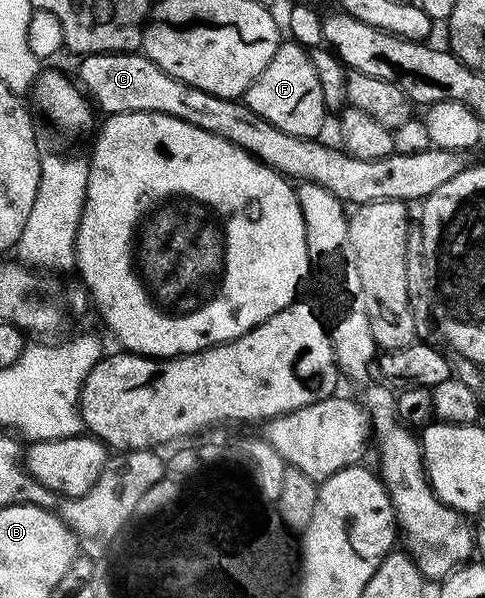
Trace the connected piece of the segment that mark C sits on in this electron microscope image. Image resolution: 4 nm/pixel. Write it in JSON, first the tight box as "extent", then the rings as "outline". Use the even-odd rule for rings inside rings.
{"extent":[74,53,469,205],"outline":[[[101,53],[85,55],[78,60],[74,78],[87,98],[108,116],[125,113],[157,113],[177,117],[197,129],[219,135],[248,151],[261,163],[266,163],[284,177],[295,181],[320,183],[347,205],[401,199],[422,201],[433,189],[441,189],[445,181],[457,177],[468,166],[469,159],[462,151],[446,151],[440,147],[426,147],[421,153],[394,153],[383,159],[357,159],[338,146],[326,147],[318,138],[293,137],[265,121],[247,108],[239,99],[222,99],[205,93],[161,69],[146,53]]]}

